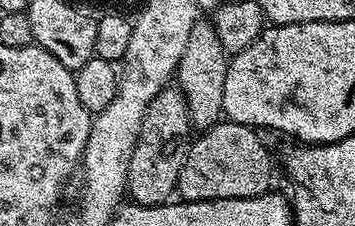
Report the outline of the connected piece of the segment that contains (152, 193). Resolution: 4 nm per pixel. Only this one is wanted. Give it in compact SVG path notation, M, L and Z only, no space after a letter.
M176 88L159 92L143 115L142 127L135 140L130 162L127 164L127 193L129 199L140 205L162 205L169 203L175 195L177 180L191 133L188 106Z

